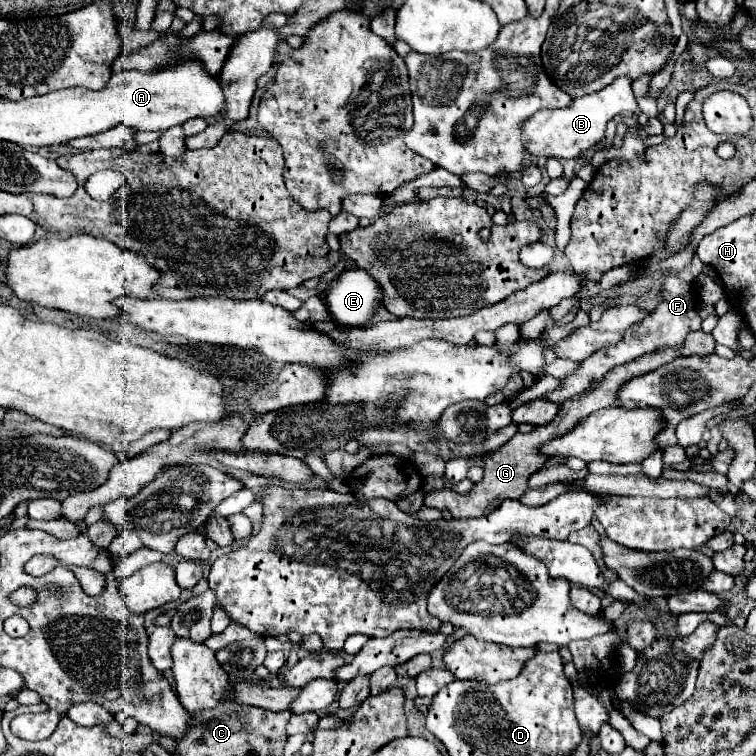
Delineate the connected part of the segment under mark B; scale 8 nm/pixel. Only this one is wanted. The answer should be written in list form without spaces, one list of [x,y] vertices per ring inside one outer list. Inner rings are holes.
[[[617,77],[613,83],[603,87],[597,93],[583,95],[573,99],[573,103],[565,109],[557,111],[537,111],[531,119],[521,123],[521,139],[527,149],[527,153],[537,157],[557,157],[557,159],[573,159],[587,149],[591,149],[595,143],[603,139],[607,121],[615,115],[635,115],[635,95],[631,89],[631,79]]]

